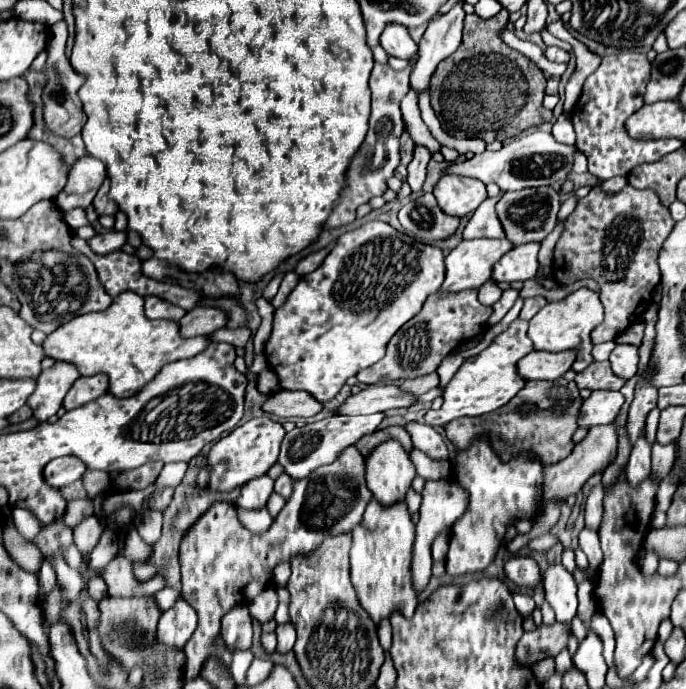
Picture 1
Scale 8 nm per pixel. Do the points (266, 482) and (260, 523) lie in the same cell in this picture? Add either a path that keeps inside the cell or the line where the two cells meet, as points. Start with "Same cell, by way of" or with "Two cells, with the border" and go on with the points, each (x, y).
Two cells, with the border (234, 505), (240, 506), (241, 509), (245, 510), (261, 510), (266, 507)

